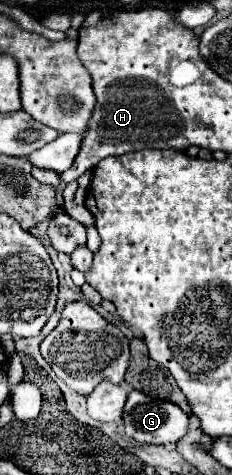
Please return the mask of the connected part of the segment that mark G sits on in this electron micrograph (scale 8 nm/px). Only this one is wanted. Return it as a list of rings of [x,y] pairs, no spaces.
[[[130,392],[124,408],[126,434],[148,444],[174,444],[188,430],[188,414],[168,400]]]

